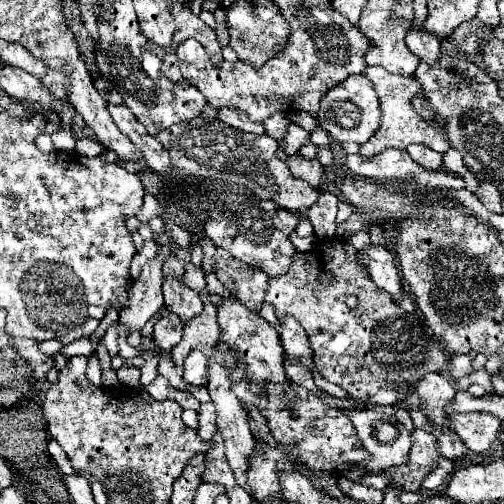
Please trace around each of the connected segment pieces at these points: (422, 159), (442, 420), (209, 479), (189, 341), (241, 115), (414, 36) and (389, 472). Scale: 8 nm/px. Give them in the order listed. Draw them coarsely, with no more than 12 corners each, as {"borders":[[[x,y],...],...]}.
{"borders":[[[410,145],[406,151],[424,169],[442,167],[442,153],[424,145]],[[428,373],[414,385],[420,411],[452,431],[446,411],[456,389],[446,375]],[[226,459],[208,461],[204,483],[224,485],[226,493],[236,487]],[[206,289],[204,311],[184,323],[180,343],[170,349],[182,365],[196,345],[216,347],[220,327]],[[220,107],[216,117],[230,127],[264,133],[242,109]],[[416,25],[404,37],[408,49],[436,63],[440,41]],[[414,429],[408,463],[380,473],[390,487],[420,491],[438,465],[436,437]]]}

